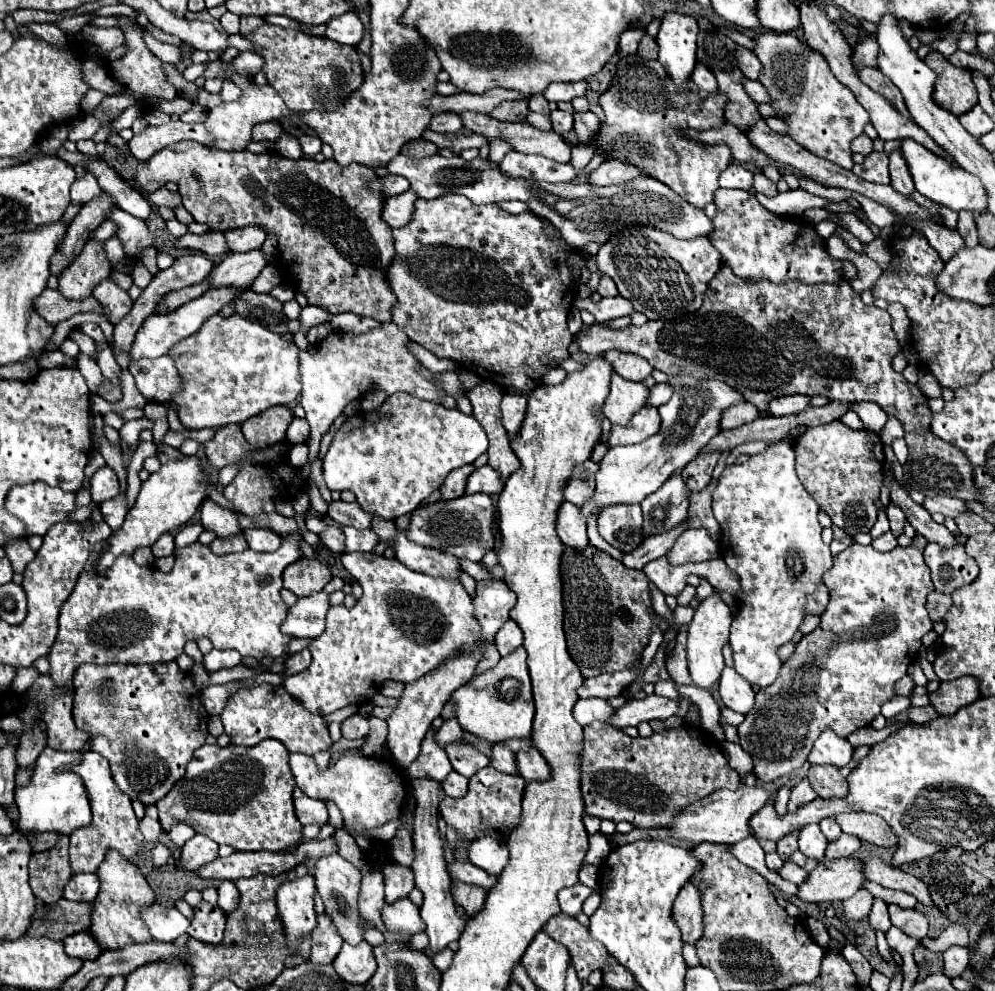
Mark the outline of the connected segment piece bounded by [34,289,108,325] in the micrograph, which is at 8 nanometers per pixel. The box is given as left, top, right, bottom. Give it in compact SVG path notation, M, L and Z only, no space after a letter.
M56 289L42 291L42 295L38 297L38 303L34 303L34 305L38 307L38 313L54 325L64 321L64 319L70 319L76 313L98 313L104 319L108 319L104 305L96 297L86 297L80 301L68 301Z

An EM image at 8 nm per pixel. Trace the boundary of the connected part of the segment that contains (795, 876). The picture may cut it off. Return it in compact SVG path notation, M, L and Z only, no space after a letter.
M784 863L784 867L780 869L780 875L784 877L784 879L788 879L788 881L792 881L792 883L796 883L796 885L800 885L804 879L806 879L806 871L802 871L802 867L798 867L796 863Z

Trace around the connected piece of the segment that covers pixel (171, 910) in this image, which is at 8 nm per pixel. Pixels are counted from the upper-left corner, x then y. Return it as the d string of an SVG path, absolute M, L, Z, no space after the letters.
M158 903L146 909L146 915L142 915L142 919L146 919L146 925L150 927L154 939L164 943L186 935L190 927L190 921L176 907L158 907Z

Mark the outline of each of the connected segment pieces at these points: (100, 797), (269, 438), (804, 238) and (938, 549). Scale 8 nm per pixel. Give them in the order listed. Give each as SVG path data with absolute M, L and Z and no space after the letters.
M86 751L82 761L78 765L72 765L72 773L82 777L84 787L88 791L90 807L92 807L90 827L84 827L84 831L74 831L74 835L70 835L72 875L76 875L76 873L96 873L100 863L104 861L104 857L112 849L116 849L130 863L138 865L140 861L144 861L146 841L142 839L142 833L138 829L138 819L134 815L130 799L126 799L126 795L122 795L122 791L118 791L118 787L114 787L108 761L102 759L102 755L94 753L94 751Z
M272 407L266 415L256 415L254 419L242 423L242 433L252 447L264 449L286 439L286 429L292 419L294 415L288 407Z
M718 189L714 195L714 203L718 207L718 215L714 217L716 231L710 235L710 239L722 253L722 263L730 265L738 277L742 277L742 279L770 279L774 283L800 279L810 285L824 283L824 281L838 283L838 279L842 277L840 261L836 261L828 255L824 239L818 237L814 231L814 225L806 223L804 219L774 215L766 207L762 207L752 193L742 191L742 189Z
M928 543L924 549L924 561L932 571L936 591L942 593L952 593L954 589L972 583L978 575L978 563L962 545L942 547L938 543Z

